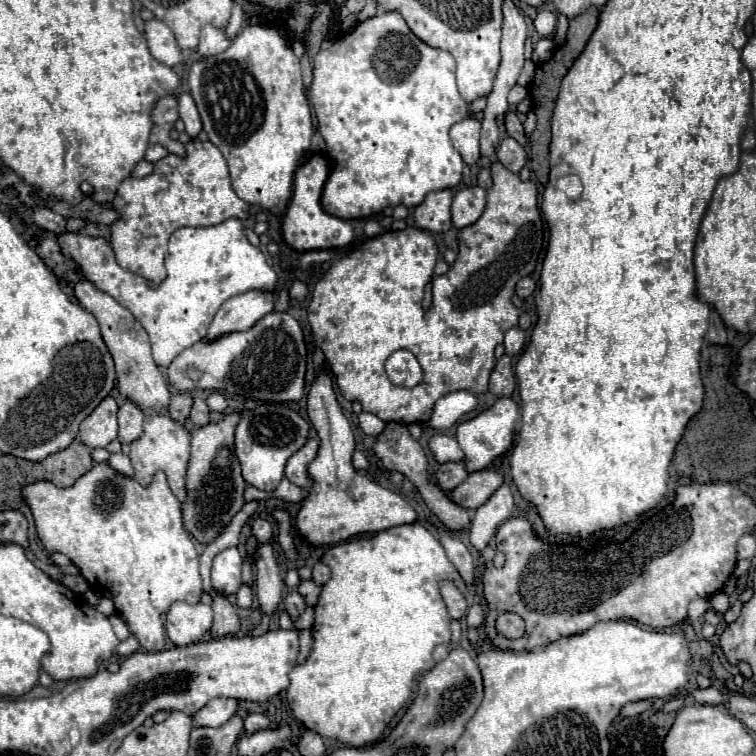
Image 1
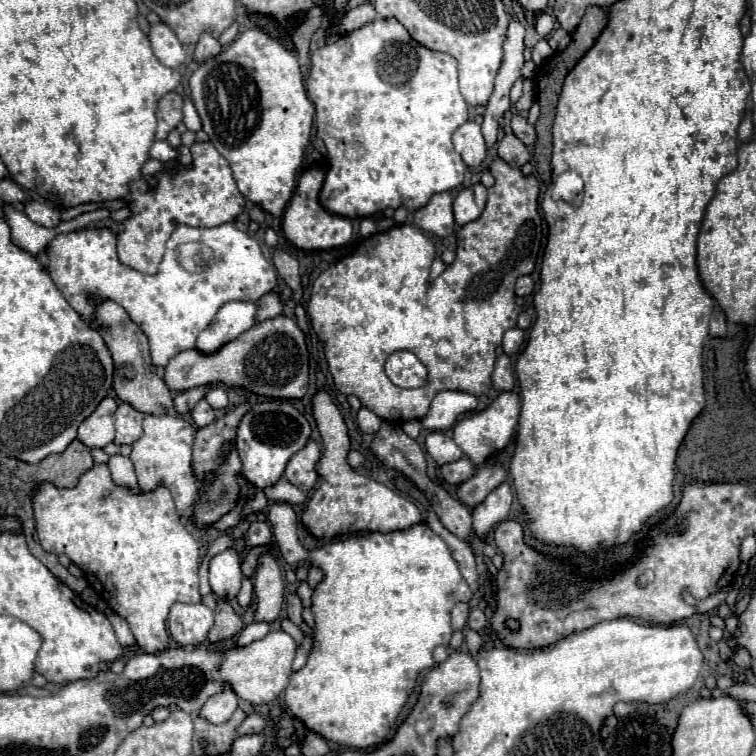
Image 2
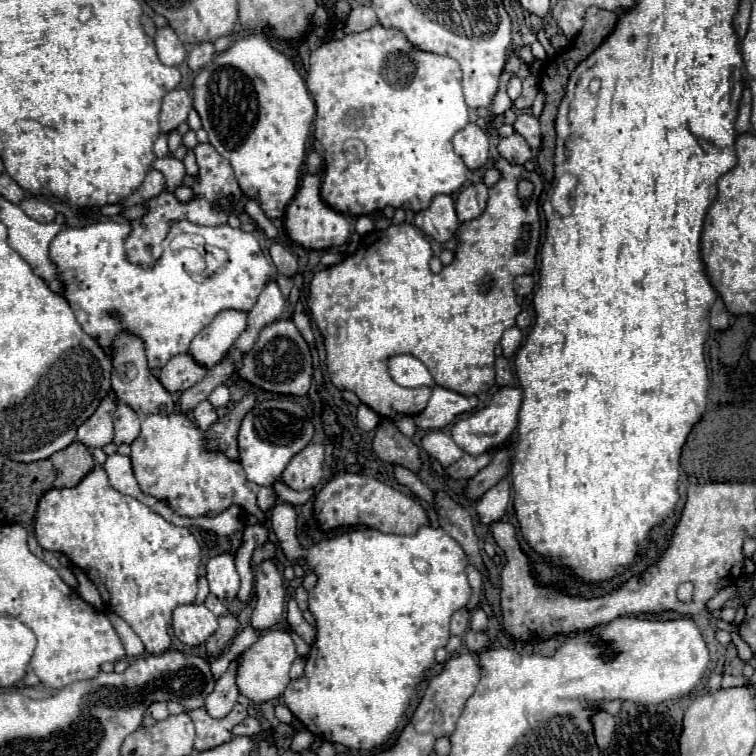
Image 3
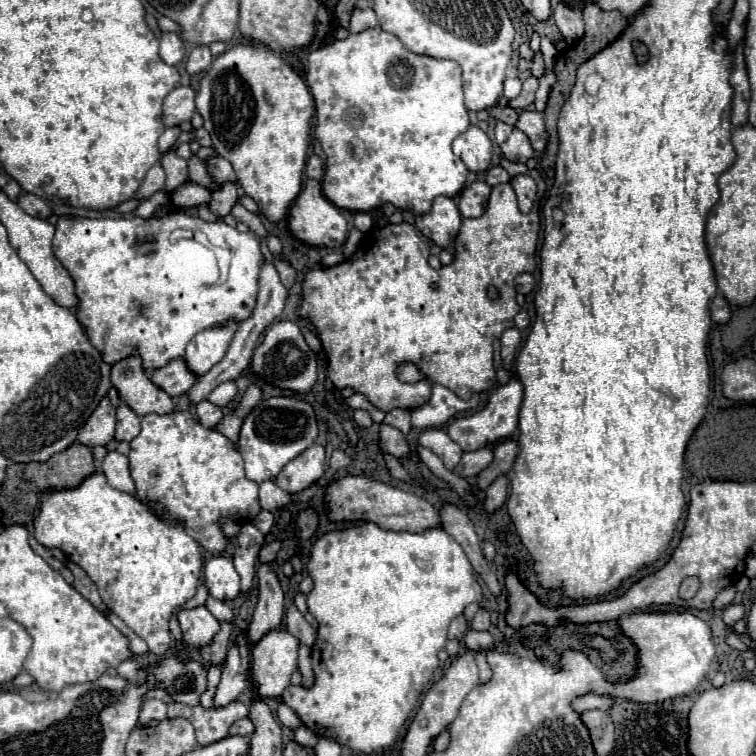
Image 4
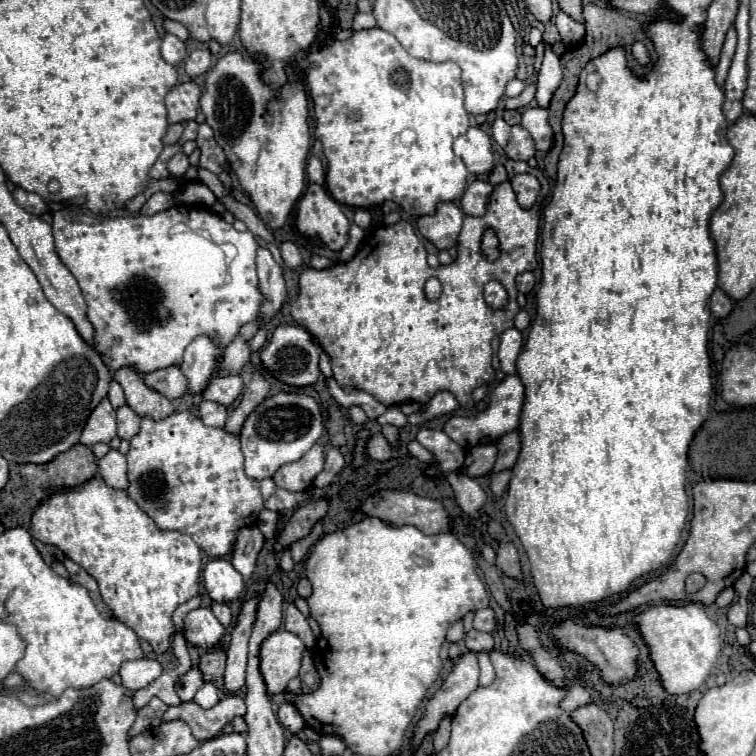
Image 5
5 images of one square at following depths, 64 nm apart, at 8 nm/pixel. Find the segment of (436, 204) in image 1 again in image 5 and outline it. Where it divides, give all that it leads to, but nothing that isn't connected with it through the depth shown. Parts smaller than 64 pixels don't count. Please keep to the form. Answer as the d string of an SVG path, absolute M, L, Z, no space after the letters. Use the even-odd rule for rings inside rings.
M438 202L436 212L418 218L420 234L430 240L438 250L446 250L456 244L464 220L464 212L454 202Z

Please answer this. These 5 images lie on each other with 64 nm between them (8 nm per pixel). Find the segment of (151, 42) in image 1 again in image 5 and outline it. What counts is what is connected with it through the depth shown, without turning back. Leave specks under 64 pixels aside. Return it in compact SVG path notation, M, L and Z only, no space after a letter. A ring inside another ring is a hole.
M166 34L162 38L162 58L168 62L168 64L178 64L184 60L186 56L186 46L182 40L178 40L174 34Z

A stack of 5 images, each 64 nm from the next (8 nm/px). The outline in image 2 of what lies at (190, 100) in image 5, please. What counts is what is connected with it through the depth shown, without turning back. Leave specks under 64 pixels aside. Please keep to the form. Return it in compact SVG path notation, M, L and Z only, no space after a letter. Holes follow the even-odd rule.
M168 92L160 102L156 110L158 128L156 128L156 140L166 140L168 132L176 128L176 124L182 120L182 96L176 92Z

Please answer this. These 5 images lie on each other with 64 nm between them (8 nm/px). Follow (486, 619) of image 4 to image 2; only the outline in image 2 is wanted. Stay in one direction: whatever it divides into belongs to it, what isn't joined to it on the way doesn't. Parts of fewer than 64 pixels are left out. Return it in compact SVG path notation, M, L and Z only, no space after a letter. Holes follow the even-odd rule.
M474 608L474 610L470 612L470 616L468 616L468 626L470 626L472 630L482 630L482 628L486 626L486 616L484 616L484 612L478 610L478 608Z

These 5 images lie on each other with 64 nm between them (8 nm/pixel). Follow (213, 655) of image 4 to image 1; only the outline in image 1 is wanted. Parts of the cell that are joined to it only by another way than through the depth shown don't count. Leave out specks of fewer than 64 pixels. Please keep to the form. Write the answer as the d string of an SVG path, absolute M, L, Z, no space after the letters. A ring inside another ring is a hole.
M222 594L214 596L212 610L214 610L214 620L212 620L210 632L214 638L230 636L240 630L240 618L236 614L236 608L230 604L230 600L226 596L222 596Z

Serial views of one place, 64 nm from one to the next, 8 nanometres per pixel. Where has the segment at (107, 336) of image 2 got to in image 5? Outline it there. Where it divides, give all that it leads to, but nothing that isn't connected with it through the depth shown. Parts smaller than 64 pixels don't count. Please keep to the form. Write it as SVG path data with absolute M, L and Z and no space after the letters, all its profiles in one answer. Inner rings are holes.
M132 366L118 368L114 372L114 380L122 386L128 406L134 412L138 412L140 416L152 416L158 420L158 418L170 416L174 412L172 402L166 396L162 396L160 392L148 388L144 384L144 380L140 378L140 374L136 372L136 368L132 368Z

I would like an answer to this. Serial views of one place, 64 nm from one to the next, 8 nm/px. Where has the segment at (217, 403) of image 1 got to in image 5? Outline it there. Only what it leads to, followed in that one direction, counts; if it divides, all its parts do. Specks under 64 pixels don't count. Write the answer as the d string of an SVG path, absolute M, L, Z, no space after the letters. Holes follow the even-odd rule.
M222 376L222 378L212 380L212 384L204 390L204 398L210 402L230 406L238 398L240 392L242 392L242 378L240 376Z

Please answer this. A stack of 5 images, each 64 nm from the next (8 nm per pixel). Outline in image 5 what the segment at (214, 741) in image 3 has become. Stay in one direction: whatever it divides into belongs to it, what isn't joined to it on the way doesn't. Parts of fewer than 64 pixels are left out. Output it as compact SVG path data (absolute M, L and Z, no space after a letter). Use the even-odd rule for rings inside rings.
M222 696L222 700L208 710L194 702L170 706L162 720L184 720L192 728L196 740L206 742L220 736L224 726L230 724L236 716L244 716L244 712L246 704L240 696Z

